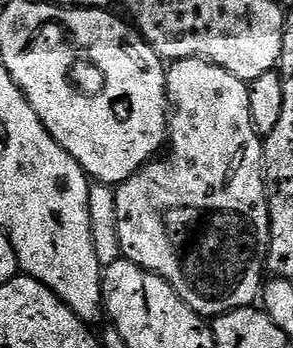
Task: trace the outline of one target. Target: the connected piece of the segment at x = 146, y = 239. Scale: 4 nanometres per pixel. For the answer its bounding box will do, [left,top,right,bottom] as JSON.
[115,57,271,319]

